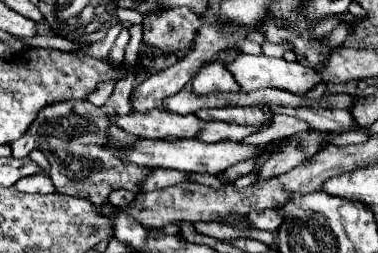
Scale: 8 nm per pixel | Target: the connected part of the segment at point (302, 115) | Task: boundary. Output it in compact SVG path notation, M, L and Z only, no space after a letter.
M267 105L263 107L271 113L283 113L305 121L311 129L317 131L353 131L353 117L347 109L321 109L321 107L283 107Z

